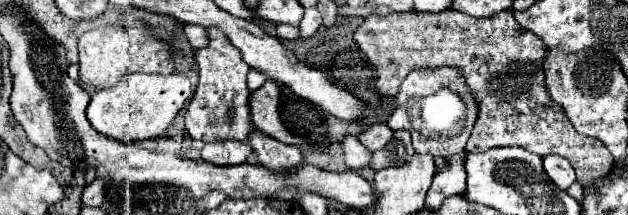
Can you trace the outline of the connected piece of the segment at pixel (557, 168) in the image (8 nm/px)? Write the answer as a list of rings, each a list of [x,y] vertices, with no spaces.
[[[546,155],[544,157],[544,169],[546,169],[548,177],[562,189],[568,189],[576,181],[572,165],[560,155]]]

